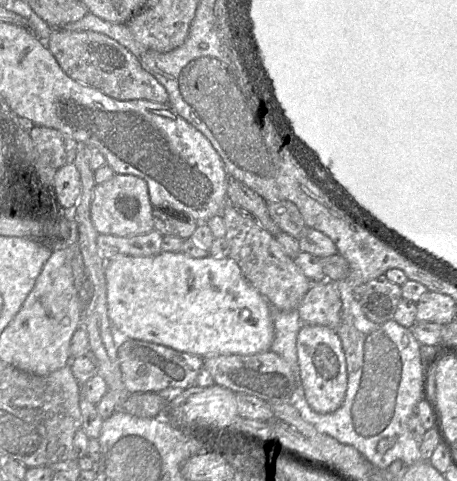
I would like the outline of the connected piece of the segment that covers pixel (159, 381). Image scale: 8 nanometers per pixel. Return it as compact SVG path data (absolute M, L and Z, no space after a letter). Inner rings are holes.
M118 338L116 349L123 382L129 393L161 392L167 388L184 390L195 385L204 364L203 357L143 340Z

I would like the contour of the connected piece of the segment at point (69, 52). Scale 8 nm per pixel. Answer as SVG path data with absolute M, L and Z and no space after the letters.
M52 29L51 35L45 43L56 58L62 70L70 78L83 85L98 89L105 95L120 101L148 100L163 104L167 104L169 101L166 89L153 75L143 69L136 56L116 40L104 34L93 31Z

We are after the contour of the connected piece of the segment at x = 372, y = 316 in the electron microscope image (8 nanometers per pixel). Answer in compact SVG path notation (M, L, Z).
M382 275L366 283L366 293L359 304L370 321L382 324L393 319L401 299L401 286Z

